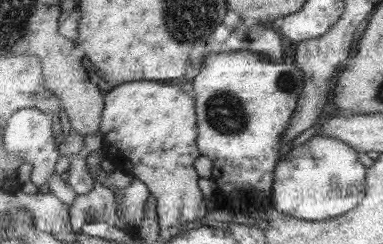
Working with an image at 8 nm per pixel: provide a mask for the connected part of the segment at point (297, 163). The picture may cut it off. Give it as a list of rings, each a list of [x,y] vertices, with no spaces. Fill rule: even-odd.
[[[314,135],[307,142],[292,147],[278,162],[273,183],[273,205],[278,211],[306,221],[333,220],[358,207],[367,194],[367,167],[362,165],[358,151],[340,138]]]

